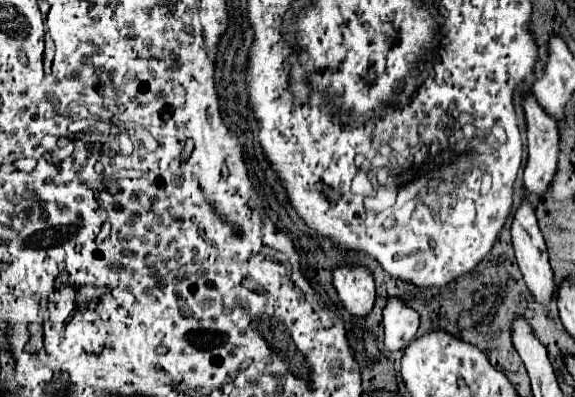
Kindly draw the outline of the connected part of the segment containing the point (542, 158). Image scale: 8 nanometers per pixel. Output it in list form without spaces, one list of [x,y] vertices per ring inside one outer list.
[[[532,92],[522,98],[522,108],[524,108],[526,140],[528,140],[528,162],[524,168],[524,186],[528,192],[544,194],[558,166],[558,126],[556,126],[556,120],[548,116],[546,110],[536,102]]]

